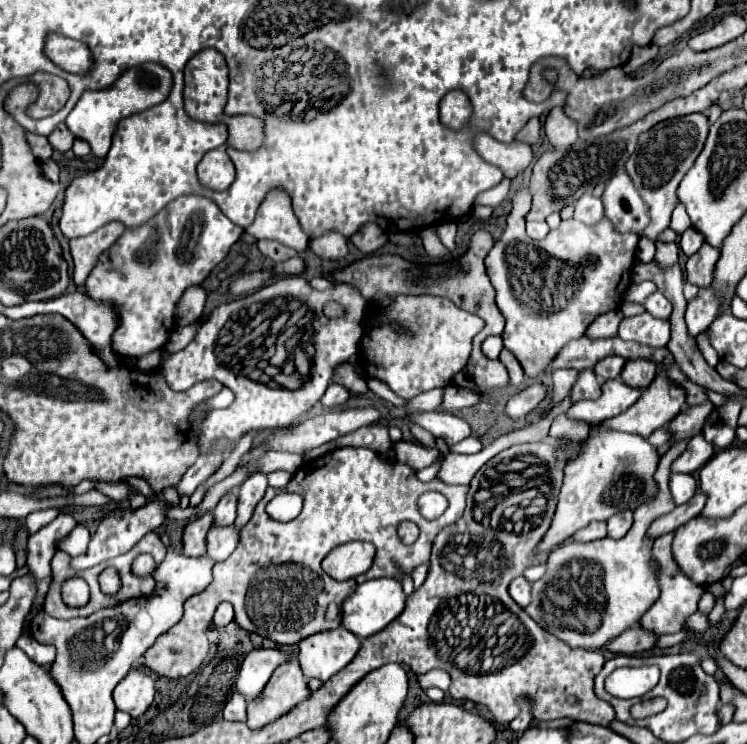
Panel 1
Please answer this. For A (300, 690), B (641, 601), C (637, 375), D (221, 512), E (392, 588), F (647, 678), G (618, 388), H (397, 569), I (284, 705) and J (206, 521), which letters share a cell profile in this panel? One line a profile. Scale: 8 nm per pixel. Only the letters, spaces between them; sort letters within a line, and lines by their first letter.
A I
B
C
D
E
F
G
H
J

